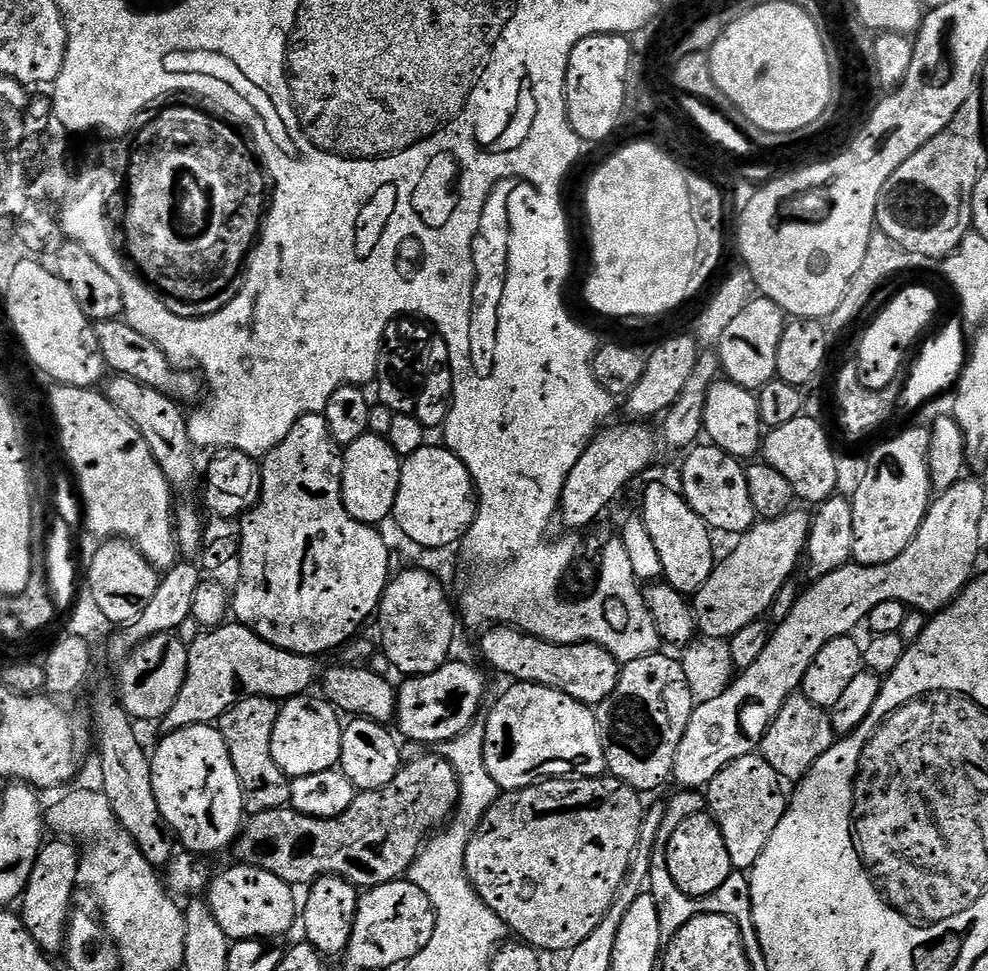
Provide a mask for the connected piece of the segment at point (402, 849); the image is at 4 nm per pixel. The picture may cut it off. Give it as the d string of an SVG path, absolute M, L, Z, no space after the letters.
M439 754L420 756L409 764L407 761L386 787L360 792L342 814L329 820L307 816L291 806L255 813L236 837L235 859L241 864L266 870L293 886L310 886L319 876L340 876L355 884L357 889L367 890L401 879L416 861L425 841L441 826L447 825L459 803L460 783L450 761Z

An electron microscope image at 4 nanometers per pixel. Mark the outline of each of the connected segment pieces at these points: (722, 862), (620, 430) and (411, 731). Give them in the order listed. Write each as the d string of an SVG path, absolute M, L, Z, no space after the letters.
M707 811L686 818L677 830L674 830L665 852L670 876L674 879L678 890L688 897L700 899L717 892L734 871L721 828L717 826L716 820Z
M647 423L620 424L617 428L605 427L588 441L588 448L574 462L574 470L564 483L558 505L558 520L568 528L588 528L608 508L608 503L631 482L640 476L656 460L657 433L647 428Z
M449 662L444 664L437 672L431 672L425 676L410 676L403 681L404 685L399 685L398 691L396 693L396 719L394 721L395 727L400 727L399 735L405 736L408 740L413 740L416 744L433 744L433 746L439 746L442 744L447 744L449 740L458 738L458 734L462 734L466 731L471 724L477 723L478 717L476 716L480 712L480 707L484 704L484 676L475 668L472 664L455 664L455 662Z

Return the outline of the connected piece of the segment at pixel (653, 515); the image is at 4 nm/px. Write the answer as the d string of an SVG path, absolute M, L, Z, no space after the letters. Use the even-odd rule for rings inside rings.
M648 484L644 488L644 509L642 515L650 539L658 549L658 559L662 562L663 579L674 590L685 594L696 593L716 569L718 555L712 545L713 529L684 500L675 487L668 484Z

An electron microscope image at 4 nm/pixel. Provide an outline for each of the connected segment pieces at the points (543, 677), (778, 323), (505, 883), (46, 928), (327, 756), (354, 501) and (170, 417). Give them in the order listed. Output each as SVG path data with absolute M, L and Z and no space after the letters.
M492 626L484 634L480 648L485 658L498 671L513 676L513 681L541 684L589 706L610 698L610 694L614 694L614 686L618 686L622 665L597 644L551 644L511 626Z
M749 299L734 322L722 334L718 345L723 375L733 384L758 390L769 380L777 379L776 359L783 338L786 314L772 300Z
M611 774L554 776L520 788L517 792L504 792L496 799L494 806L490 806L490 810L486 810L482 822L470 838L470 846L466 846L464 865L468 881L474 886L474 890L482 898L482 902L486 902L486 906L490 906L490 910L494 910L494 914L498 914L498 918L502 918L504 927L509 933L517 932L520 935L517 937L523 943L531 944L541 953L561 952L561 954L567 954L582 942L586 942L586 938L590 938L590 934L594 934L598 922L602 922L602 918L616 901L618 890L632 869L632 861L636 859L640 847L640 831L644 825L646 811L646 804L640 800L643 800L641 793L635 792L626 782L622 782L617 776Z
M67 838L49 839L40 849L34 870L30 870L30 882L24 891L18 915L24 921L24 929L30 938L34 938L45 954L63 953L64 941L68 939L68 907L72 904L72 895L78 889L80 853L81 849Z
M312 695L293 696L291 700L283 701L274 722L270 754L274 754L274 762L278 762L278 766L289 778L322 774L322 770L336 768L340 763L344 733L341 713L333 704L329 704L327 699Z
M367 435L358 438L358 442L347 445L343 449L344 469L342 470L342 502L346 510L358 522L380 526L384 519L389 519L394 510L394 502L398 498L398 482L400 481L400 466L402 457L390 446L390 442L383 436Z
M119 374L111 378L113 380L109 379L108 388L106 387L109 402L136 427L138 434L142 434L142 438L146 438L146 446L150 446L150 454L154 454L162 474L166 474L168 483L173 489L177 493L190 491L192 483L196 480L196 468L188 461L188 456L184 453L193 451L194 448L192 439L188 437L186 412L179 408L181 405L173 397L162 394L134 378Z

